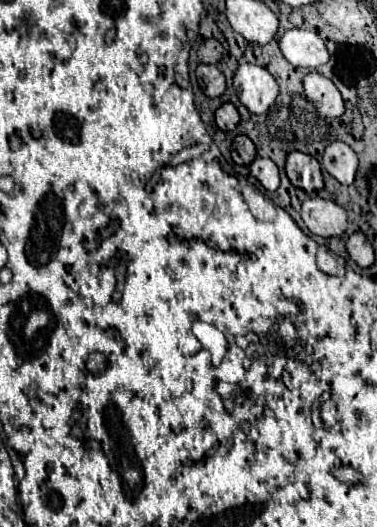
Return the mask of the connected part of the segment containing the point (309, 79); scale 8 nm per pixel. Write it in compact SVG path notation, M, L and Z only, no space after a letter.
M310 72L304 78L306 98L314 104L314 108L322 116L342 116L344 114L344 100L334 82L318 72Z

